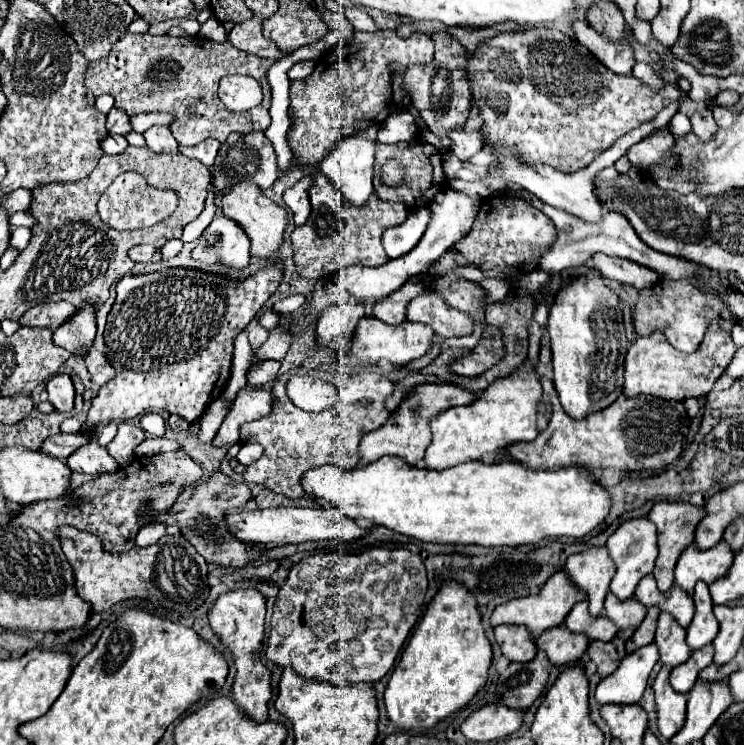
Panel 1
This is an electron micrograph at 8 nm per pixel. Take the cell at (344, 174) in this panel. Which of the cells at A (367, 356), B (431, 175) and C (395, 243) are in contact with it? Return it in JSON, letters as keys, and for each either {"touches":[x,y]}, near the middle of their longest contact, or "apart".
{"A":"apart","B":{"touches":[375,149]},"C":"apart"}

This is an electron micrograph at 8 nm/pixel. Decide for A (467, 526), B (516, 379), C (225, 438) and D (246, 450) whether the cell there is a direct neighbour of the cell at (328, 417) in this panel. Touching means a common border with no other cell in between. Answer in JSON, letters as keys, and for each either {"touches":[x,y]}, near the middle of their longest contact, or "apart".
{"A":{"touches":[322,465]},"B":"apart","C":{"touches":[256,419]},"D":{"touches":[260,455]}}

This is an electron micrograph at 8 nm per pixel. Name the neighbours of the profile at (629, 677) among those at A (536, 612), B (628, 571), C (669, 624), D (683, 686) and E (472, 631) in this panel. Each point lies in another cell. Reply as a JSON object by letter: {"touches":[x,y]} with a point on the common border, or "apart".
{"A":"apart","B":"apart","C":{"touches":[657,649]},"D":"apart","E":"apart"}

